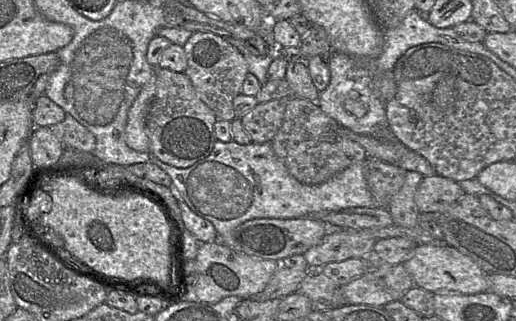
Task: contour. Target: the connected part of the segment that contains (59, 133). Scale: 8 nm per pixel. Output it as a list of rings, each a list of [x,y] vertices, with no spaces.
[[[66,113],[65,119],[50,127],[64,148],[92,153],[96,146],[95,136],[71,115]]]

